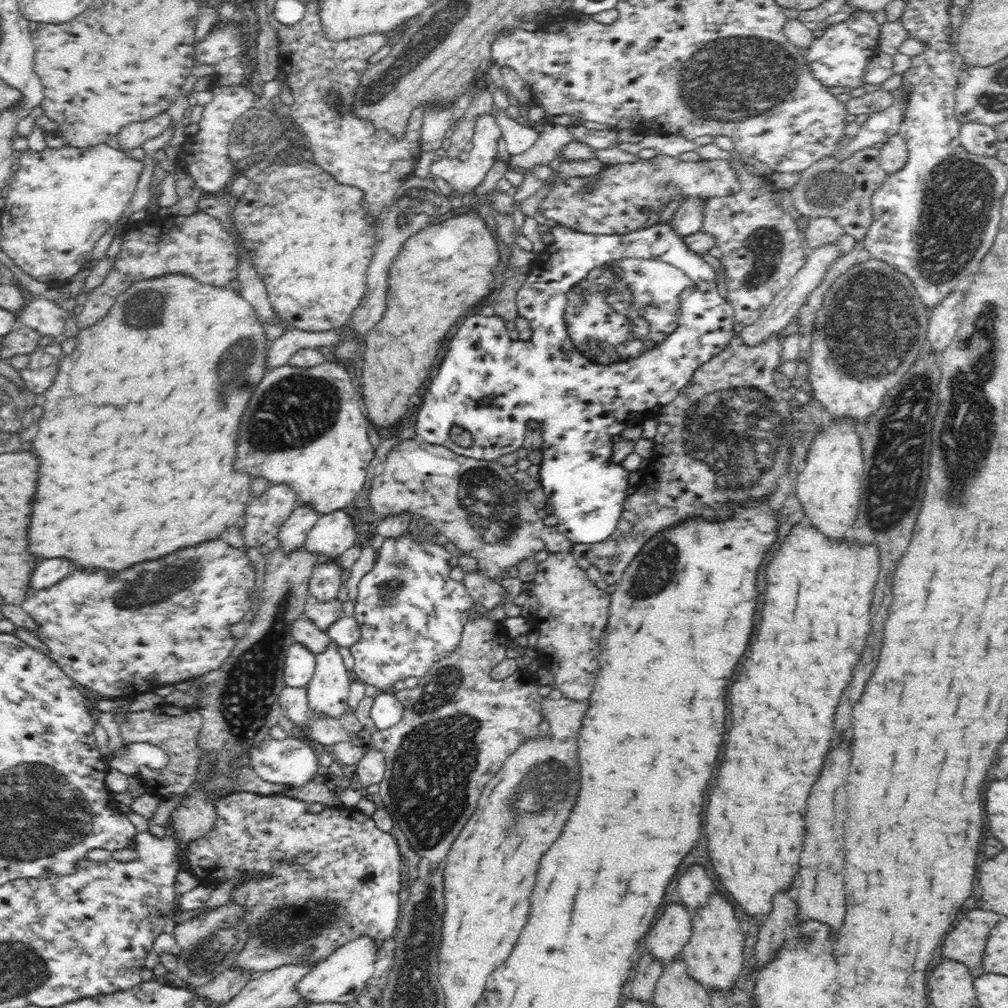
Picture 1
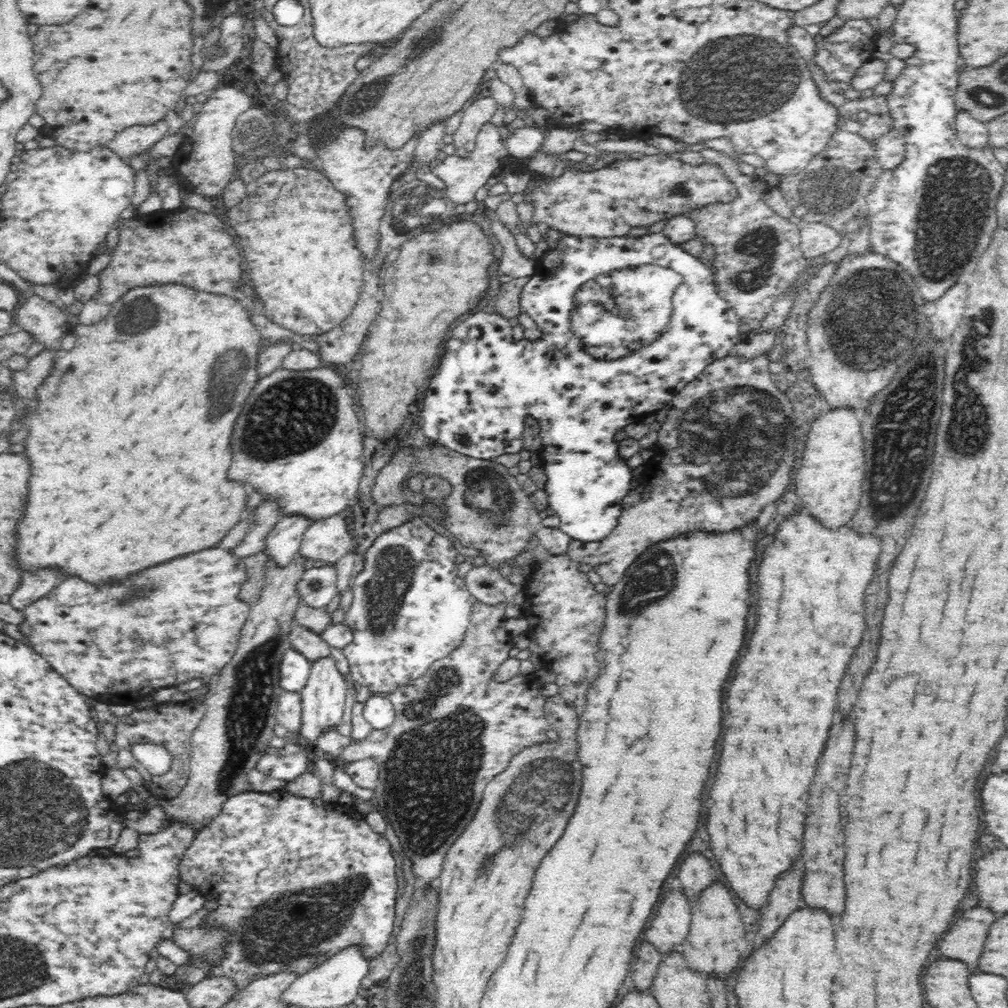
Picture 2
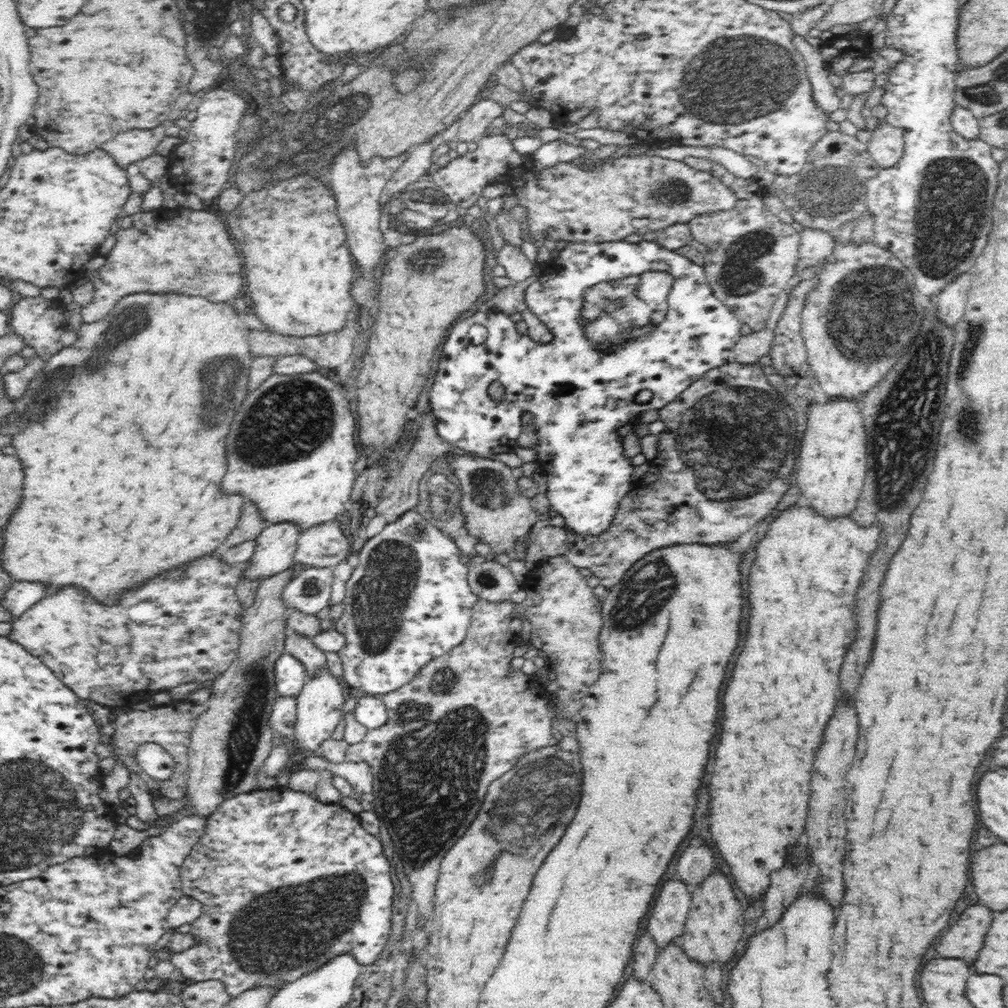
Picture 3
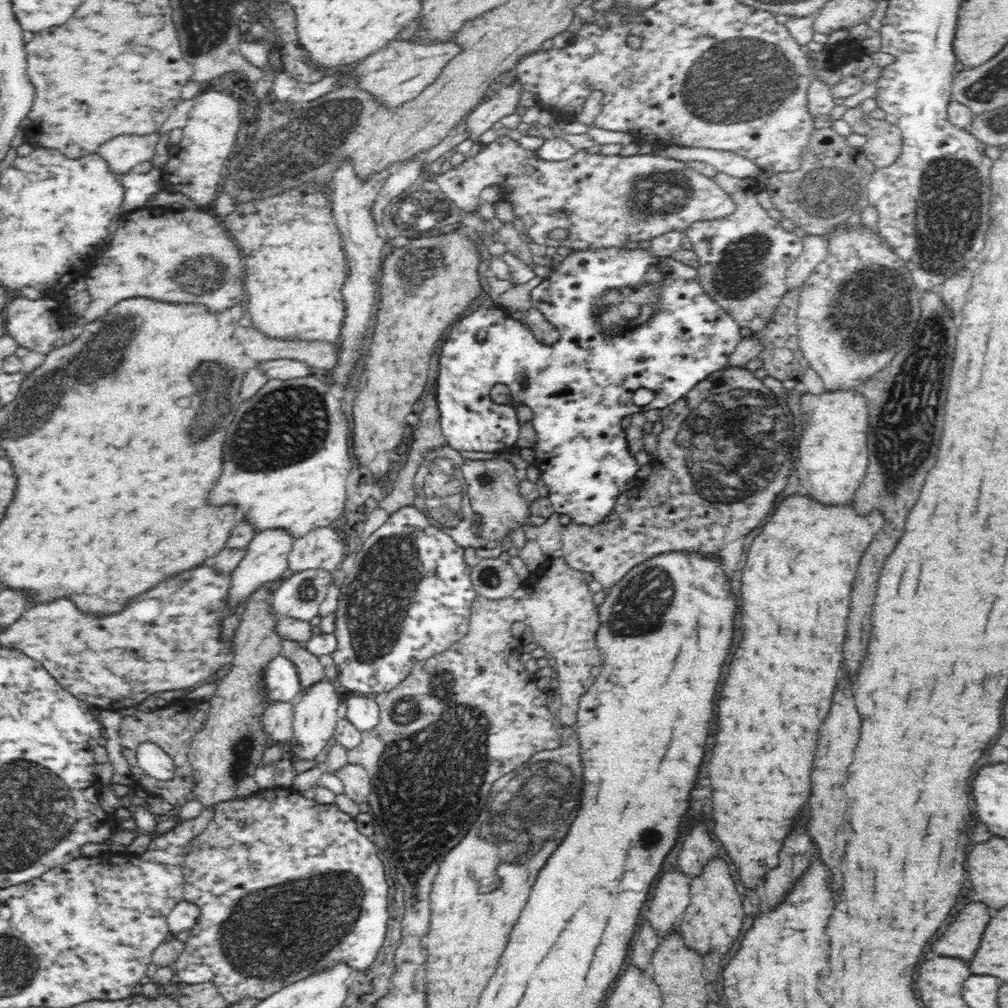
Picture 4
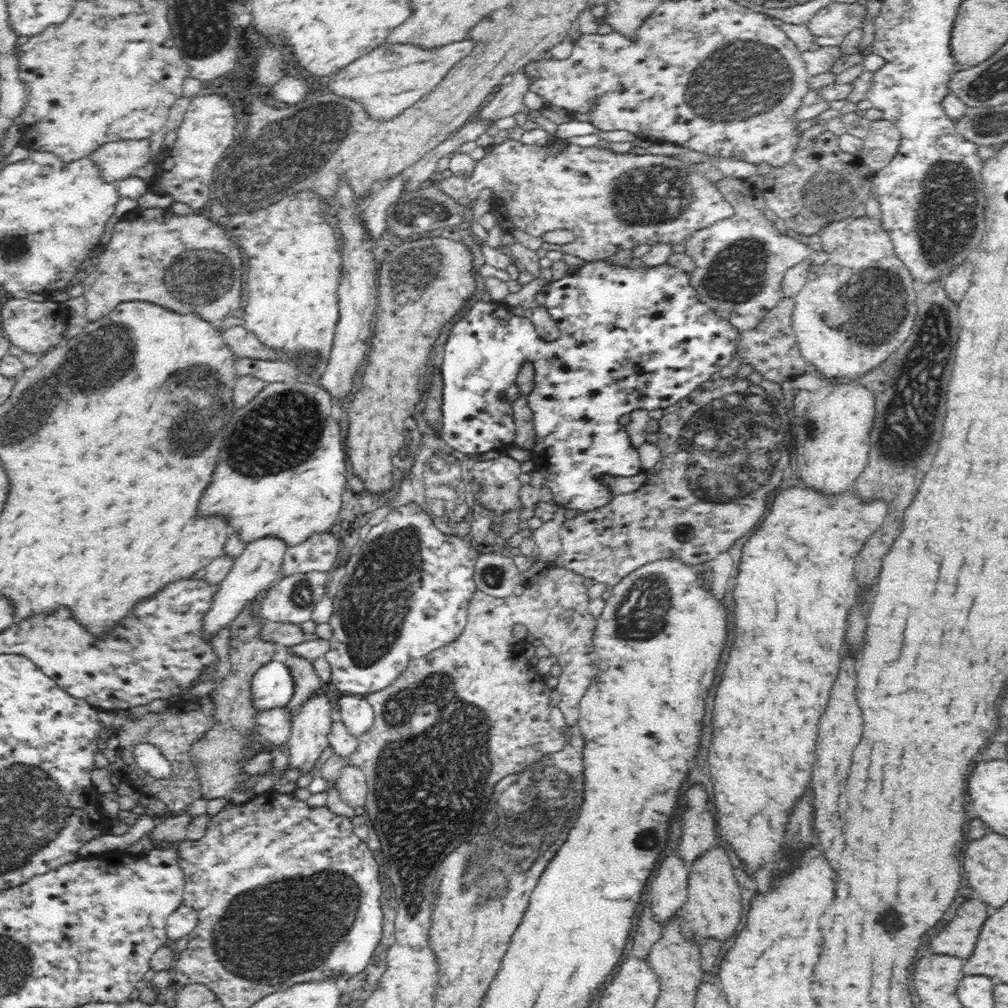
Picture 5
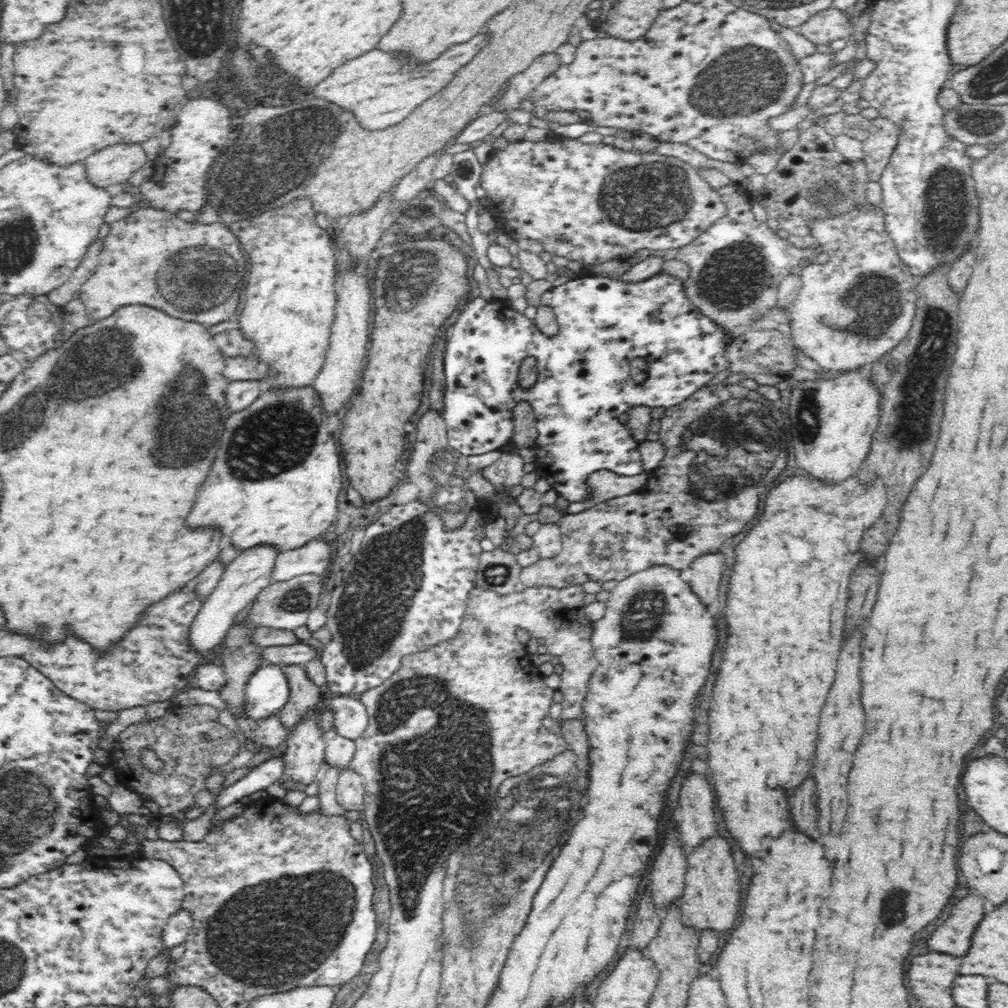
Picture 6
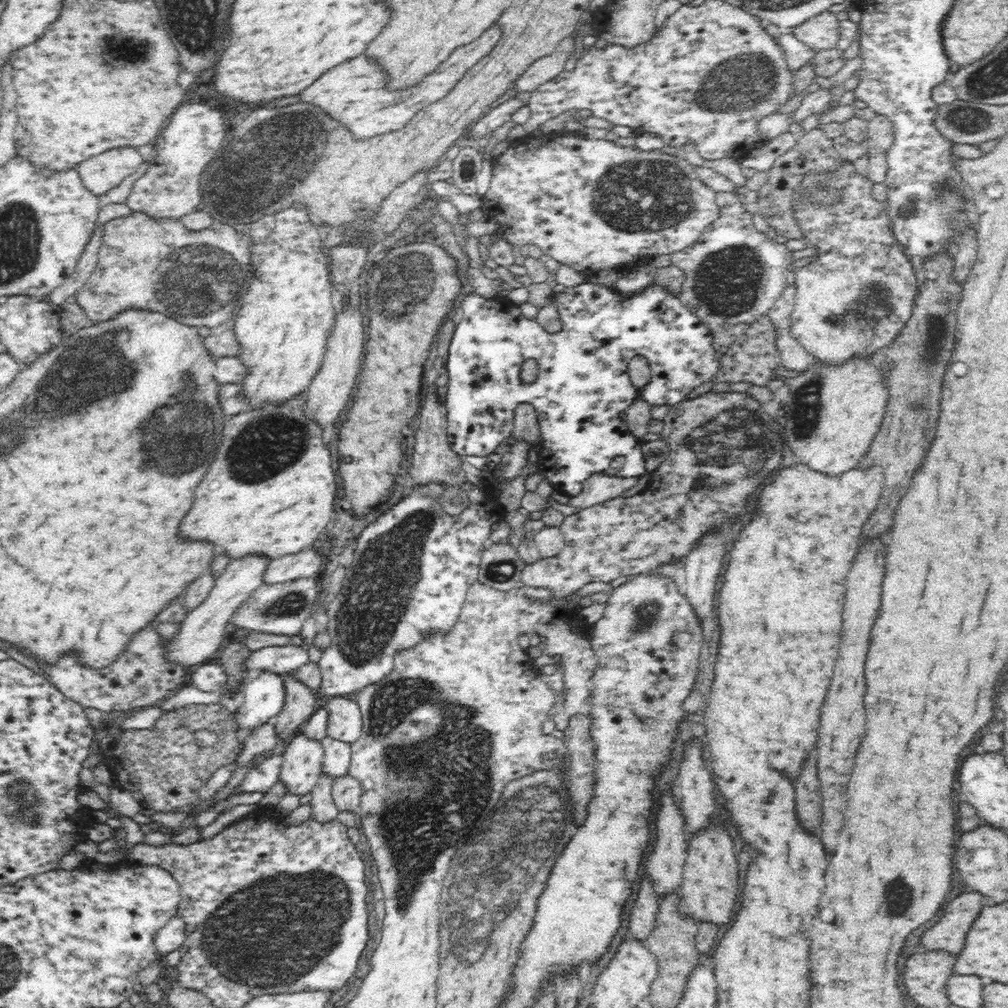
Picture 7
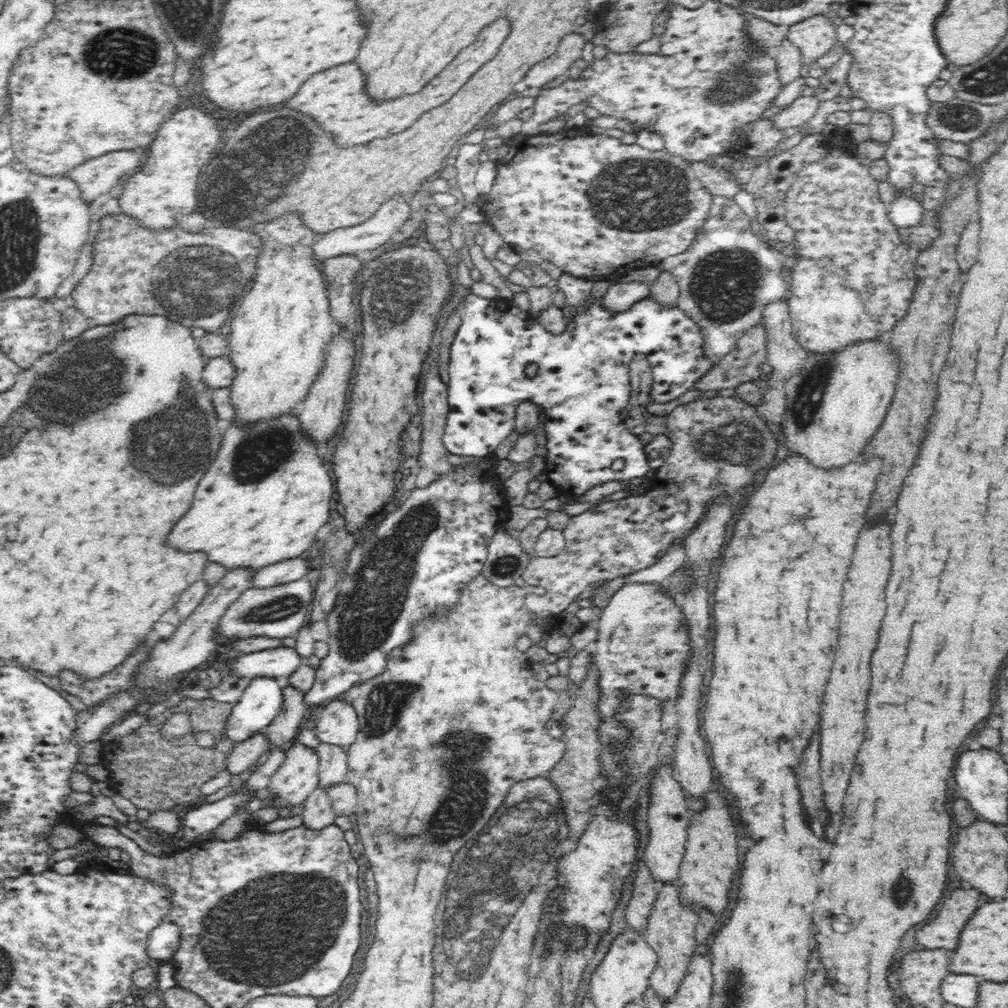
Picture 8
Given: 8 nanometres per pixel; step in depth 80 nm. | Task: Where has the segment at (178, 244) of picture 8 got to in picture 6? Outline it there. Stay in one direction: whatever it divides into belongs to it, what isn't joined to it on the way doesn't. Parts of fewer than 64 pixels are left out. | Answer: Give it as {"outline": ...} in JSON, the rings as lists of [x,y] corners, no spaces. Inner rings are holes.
{"outline":[[[140,207],[109,227],[94,276],[82,284],[78,299],[84,303],[92,321],[108,318],[120,306],[132,304],[158,308],[176,318],[208,327],[224,320],[235,321],[240,312],[240,293],[245,289],[249,260],[229,225],[221,220],[207,225],[188,223],[167,210]]]}

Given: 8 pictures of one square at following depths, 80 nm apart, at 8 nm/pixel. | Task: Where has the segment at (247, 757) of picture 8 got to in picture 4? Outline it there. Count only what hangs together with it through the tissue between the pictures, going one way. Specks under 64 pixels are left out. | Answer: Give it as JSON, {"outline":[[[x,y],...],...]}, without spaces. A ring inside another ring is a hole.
{"outline":[[[272,702],[262,715],[263,729],[272,743],[281,744],[289,741],[293,735],[293,702]]]}

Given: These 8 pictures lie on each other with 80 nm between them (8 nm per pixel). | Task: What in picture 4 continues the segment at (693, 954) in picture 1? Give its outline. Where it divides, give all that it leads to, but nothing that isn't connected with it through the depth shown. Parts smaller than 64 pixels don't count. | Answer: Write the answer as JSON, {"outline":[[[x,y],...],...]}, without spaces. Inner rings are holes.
{"outline":[[[712,858],[704,866],[699,875],[690,879],[690,904],[687,911],[679,918],[675,930],[679,932],[685,947],[698,951],[704,955],[710,950],[718,953],[728,952],[740,936],[744,910],[742,910],[742,898],[736,892],[734,878],[730,874],[728,864],[722,858]]]}

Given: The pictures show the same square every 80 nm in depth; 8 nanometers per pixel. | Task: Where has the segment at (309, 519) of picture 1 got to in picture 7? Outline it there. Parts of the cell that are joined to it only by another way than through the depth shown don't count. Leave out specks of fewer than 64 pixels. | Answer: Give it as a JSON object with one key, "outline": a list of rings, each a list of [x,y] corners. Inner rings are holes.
{"outline":[[[255,554],[232,559],[224,569],[224,574],[220,574],[215,580],[206,600],[185,616],[179,625],[179,631],[165,646],[165,658],[181,666],[200,665],[213,658],[218,653],[224,638],[231,633],[229,618],[232,613],[241,607],[259,586],[264,584],[263,574],[269,562],[270,558]]]}

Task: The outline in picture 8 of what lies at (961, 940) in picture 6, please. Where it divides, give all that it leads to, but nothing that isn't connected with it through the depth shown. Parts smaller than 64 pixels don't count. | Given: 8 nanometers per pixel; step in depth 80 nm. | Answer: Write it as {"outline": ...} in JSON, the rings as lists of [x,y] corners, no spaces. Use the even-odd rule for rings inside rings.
{"outline":[[[956,890],[948,894],[936,916],[916,932],[918,944],[930,950],[934,948],[954,950],[958,946],[958,936],[964,924],[972,916],[970,912],[978,902],[980,902],[978,890],[968,890],[968,892]]]}

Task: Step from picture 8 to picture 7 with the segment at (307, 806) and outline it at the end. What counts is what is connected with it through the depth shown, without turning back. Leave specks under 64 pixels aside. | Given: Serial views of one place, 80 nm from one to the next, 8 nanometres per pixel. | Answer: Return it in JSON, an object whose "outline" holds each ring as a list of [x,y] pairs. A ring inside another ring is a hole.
{"outline":[[[320,774],[316,786],[311,790],[311,819],[316,822],[328,822],[338,816],[339,810],[333,801],[332,785],[335,781],[334,776]]]}

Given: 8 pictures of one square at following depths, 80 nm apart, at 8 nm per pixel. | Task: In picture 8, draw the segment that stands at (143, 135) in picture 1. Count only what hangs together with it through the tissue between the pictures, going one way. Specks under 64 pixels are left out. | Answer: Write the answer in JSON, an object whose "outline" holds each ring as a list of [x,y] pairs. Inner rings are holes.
{"outline":[[[135,150],[108,152],[73,168],[68,176],[78,185],[81,196],[91,204],[94,199],[109,193],[120,178],[126,178],[140,164],[141,154]]]}

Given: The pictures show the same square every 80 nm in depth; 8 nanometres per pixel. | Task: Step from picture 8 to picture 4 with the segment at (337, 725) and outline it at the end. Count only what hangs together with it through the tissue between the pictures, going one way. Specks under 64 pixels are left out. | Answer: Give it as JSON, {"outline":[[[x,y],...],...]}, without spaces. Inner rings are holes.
{"outline":[[[360,694],[347,695],[344,698],[347,704],[346,716],[360,732],[373,729],[380,722],[380,711],[373,696]]]}

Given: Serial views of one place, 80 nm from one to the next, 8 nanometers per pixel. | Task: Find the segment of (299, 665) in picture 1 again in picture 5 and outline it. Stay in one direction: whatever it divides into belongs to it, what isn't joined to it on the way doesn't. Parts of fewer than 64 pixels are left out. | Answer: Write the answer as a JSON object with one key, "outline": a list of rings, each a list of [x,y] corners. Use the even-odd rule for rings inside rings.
{"outline":[[[277,660],[261,666],[251,682],[251,701],[257,712],[286,706],[294,694],[294,681],[288,667]]]}

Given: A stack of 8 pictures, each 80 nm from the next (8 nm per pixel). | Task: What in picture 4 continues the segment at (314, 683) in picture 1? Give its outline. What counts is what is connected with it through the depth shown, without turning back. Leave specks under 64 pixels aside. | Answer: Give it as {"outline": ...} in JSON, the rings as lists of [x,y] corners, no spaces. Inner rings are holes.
{"outline":[[[327,679],[322,680],[322,682],[316,682],[316,684],[301,690],[299,696],[293,701],[293,707],[295,708],[293,735],[289,740],[289,743],[292,745],[290,752],[294,756],[293,761],[314,760],[318,754],[323,753],[330,737],[334,734],[334,729],[338,722],[336,710],[338,710],[342,700],[344,698],[336,695],[334,685],[327,681]]]}

